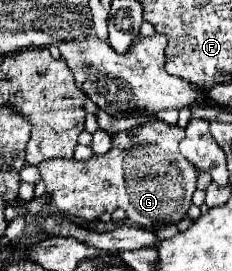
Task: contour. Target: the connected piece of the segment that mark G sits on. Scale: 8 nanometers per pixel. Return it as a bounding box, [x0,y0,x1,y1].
[37,119,197,229]

